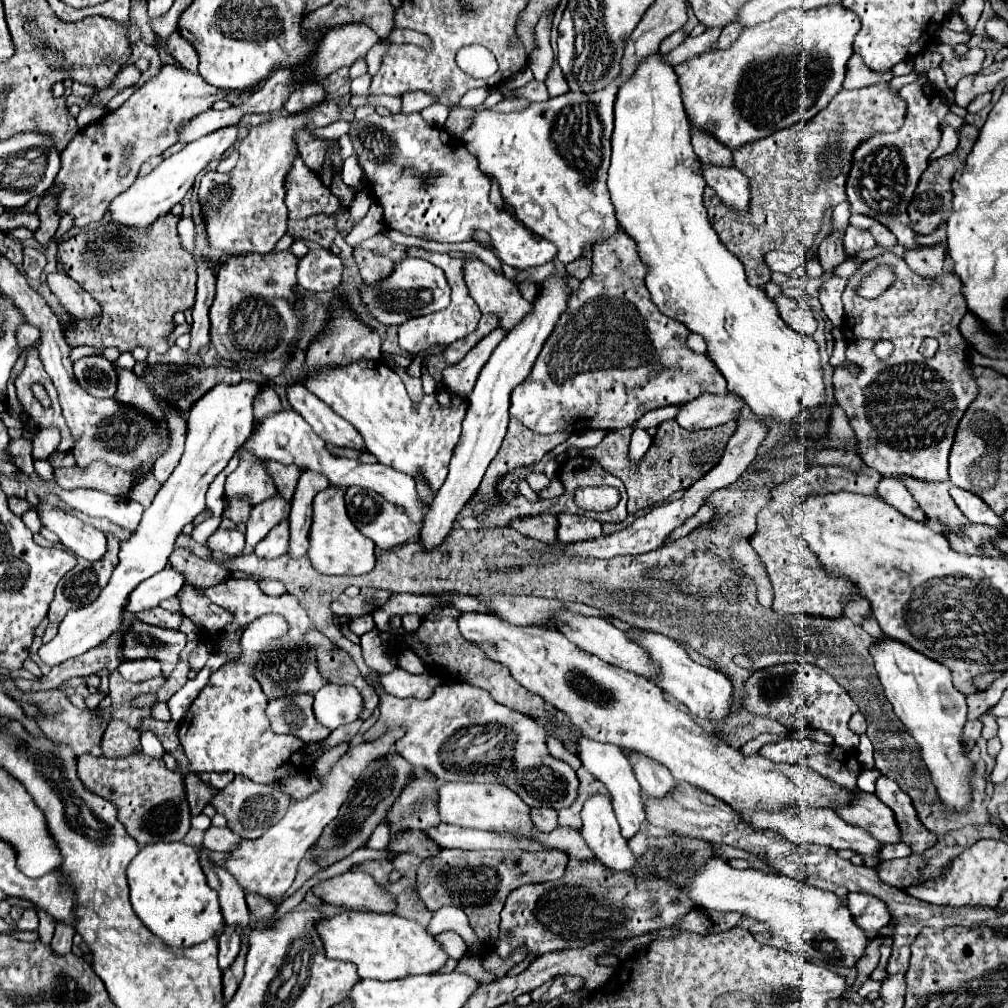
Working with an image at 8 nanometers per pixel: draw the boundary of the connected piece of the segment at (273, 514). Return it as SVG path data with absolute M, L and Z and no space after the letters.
M275 495L271 497L271 501L263 501L259 505L253 507L251 517L247 521L247 531L245 531L245 551L243 553L251 553L253 547L257 545L257 541L261 541L271 529L273 525L279 525L279 521L283 521L289 515L289 503L281 497Z

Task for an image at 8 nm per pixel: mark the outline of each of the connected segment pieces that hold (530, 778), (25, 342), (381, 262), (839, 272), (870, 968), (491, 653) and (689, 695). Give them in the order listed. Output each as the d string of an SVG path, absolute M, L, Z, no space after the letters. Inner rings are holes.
M377 673L367 675L365 681L371 683L379 695L381 715L363 735L363 741L375 741L393 727L403 727L405 735L395 741L395 749L399 749L415 769L425 769L439 781L501 783L515 791L529 807L551 807L557 811L569 807L577 797L579 779L567 763L549 755L545 731L531 717L495 703L485 689L467 683L439 685L429 699L419 701L385 693ZM489 737L497 737L497 761L491 761L491 755L469 755L469 749L477 745L477 741L487 741Z
M25 325L25 327L21 327L17 331L17 341L23 345L23 349L27 349L35 341L39 341L39 337L41 337L41 331L37 327L33 327L33 325Z
M355 249L355 261L359 263L361 277L365 283L379 283L383 277L389 277L395 263L387 257L375 257L369 249Z
M847 257L841 265L837 265L831 275L837 275L837 277L843 277L843 279L851 279L855 273L859 273L861 269L861 261L855 259L855 257Z
M877 935L871 939L866 947L865 954L857 962L858 975L854 982L857 987L860 987L876 969L880 959L879 947L882 943L883 935Z
M477 611L461 613L457 625L461 635L471 645L483 649L489 659L509 667L513 679L523 687L565 711L571 721L587 733L587 737L635 749L663 763L675 781L695 785L735 809L781 809L785 805L799 805L801 809L833 809L849 803L847 789L827 781L813 769L803 765L773 763L761 755L743 755L741 749L709 735L687 713L665 701L663 691L655 683L581 651L555 627L519 627L499 619L497 615Z
M627 629L625 635L631 641L639 643L639 647L647 653L647 657L657 661L655 683L663 691L671 693L675 699L685 703L693 715L703 717L703 719L723 719L729 713L729 709L731 709L731 681L723 673L695 663L679 643L675 643L673 639L669 639L665 635L659 635L653 631L641 631L641 629Z

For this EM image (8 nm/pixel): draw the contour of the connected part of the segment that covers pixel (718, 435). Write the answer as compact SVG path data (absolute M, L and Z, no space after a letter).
M667 419L657 427L657 435L653 437L653 443L647 451L647 455L639 463L631 463L627 445L629 445L629 429L621 431L609 431L607 437L599 443L599 465L619 477L629 495L627 511L629 515L637 513L639 509L653 507L655 503L667 501L675 491L687 489L697 479L701 479L709 469L717 465L717 461L723 455L723 449L733 435L737 423L725 423L713 429L699 429L699 431L685 431L681 425L677 425L675 419Z

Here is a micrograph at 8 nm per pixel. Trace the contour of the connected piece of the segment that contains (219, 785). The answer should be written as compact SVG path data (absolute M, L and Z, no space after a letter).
M227 771L227 773L197 773L199 779L203 779L207 785L211 785L213 789L223 789L233 777L235 773Z

